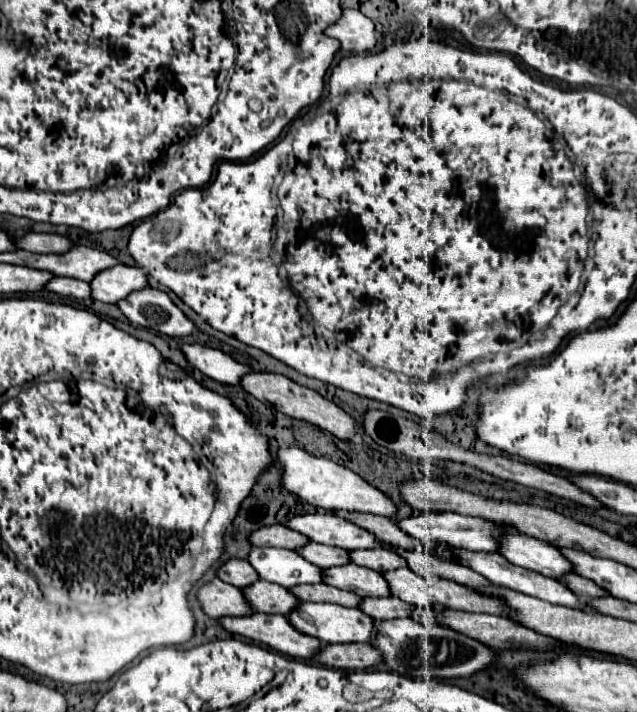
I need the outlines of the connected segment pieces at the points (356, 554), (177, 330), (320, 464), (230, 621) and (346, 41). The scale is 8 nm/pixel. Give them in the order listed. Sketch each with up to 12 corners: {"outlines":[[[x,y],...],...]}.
{"outlines":[[[385,548],[353,550],[351,560],[377,572],[405,568],[407,562]],[[161,290],[117,302],[131,326],[171,338],[195,324]],[[279,448],[283,486],[325,510],[397,516],[393,498],[303,448]],[[287,616],[223,618],[223,628],[285,656],[311,660],[323,642]],[[359,10],[325,30],[341,48],[363,54],[375,48],[375,24]]]}

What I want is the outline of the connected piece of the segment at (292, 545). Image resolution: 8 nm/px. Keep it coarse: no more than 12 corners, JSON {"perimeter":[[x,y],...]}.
{"perimeter":[[267,526],[249,540],[253,546],[289,550],[311,542],[287,526]]}

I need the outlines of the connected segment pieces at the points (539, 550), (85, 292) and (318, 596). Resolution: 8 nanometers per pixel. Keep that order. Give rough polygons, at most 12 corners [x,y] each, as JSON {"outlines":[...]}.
{"outlines":[[[509,534],[499,554],[555,580],[575,572],[559,548]],[[57,276],[47,290],[73,298],[91,298],[91,284]],[[329,584],[291,588],[303,602],[359,608],[361,596]]]}

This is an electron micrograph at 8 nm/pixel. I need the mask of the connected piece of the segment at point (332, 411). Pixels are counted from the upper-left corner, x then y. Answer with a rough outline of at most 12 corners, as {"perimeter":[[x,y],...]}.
{"perimeter":[[251,372],[241,386],[263,404],[341,440],[359,424],[335,402],[283,374]]}

